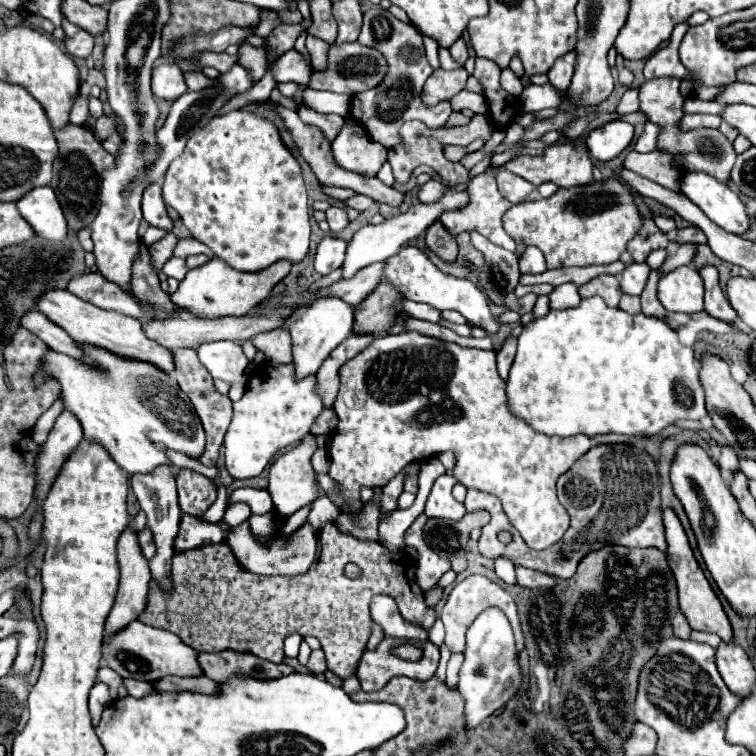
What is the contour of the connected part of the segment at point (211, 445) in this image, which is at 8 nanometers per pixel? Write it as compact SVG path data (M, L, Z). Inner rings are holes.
M180 348L174 352L174 360L178 360L178 368L174 370L176 380L180 384L180 388L192 398L194 402L194 410L202 420L202 426L206 430L206 448L202 452L202 456L198 458L200 464L204 466L214 466L220 454L220 446L224 441L229 424L232 419L232 400L228 396L222 396L216 392L214 384L212 384L212 376L208 374L208 370L200 364L200 360L196 358L196 350L190 348Z

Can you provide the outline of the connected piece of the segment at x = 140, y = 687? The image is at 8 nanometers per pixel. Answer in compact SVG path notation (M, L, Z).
M124 678L124 688L132 694L132 696L144 696L148 692L152 692L152 686L146 684L146 682L140 682L140 680L130 680L130 678Z

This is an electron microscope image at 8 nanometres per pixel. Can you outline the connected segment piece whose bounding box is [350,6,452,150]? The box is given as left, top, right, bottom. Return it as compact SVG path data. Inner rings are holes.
M380 6L370 8L368 12L364 12L364 24L362 24L358 42L380 50L388 60L388 74L384 82L378 88L356 94L350 102L350 114L360 120L360 124L366 128L372 140L380 142L384 148L390 150L400 144L400 128L408 120L418 118L428 128L440 128L446 124L448 116L452 114L449 101L441 102L434 108L426 108L418 100L418 92L422 90L426 78L432 74L432 66L426 60L422 36L412 24L400 22L398 18L394 18L388 10L382 10Z

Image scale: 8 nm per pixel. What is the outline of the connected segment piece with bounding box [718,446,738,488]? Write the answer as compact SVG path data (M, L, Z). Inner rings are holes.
M722 446L722 452L720 452L720 458L718 458L718 464L720 464L720 470L722 473L728 476L726 484L730 488L732 470L738 468L738 456L734 454L734 450L730 446Z

